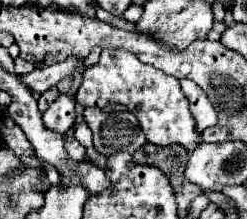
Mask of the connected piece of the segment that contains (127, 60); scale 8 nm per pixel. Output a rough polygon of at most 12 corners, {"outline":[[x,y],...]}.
{"outline":[[105,48],[83,108],[127,106],[157,146],[201,142],[179,80]]}

